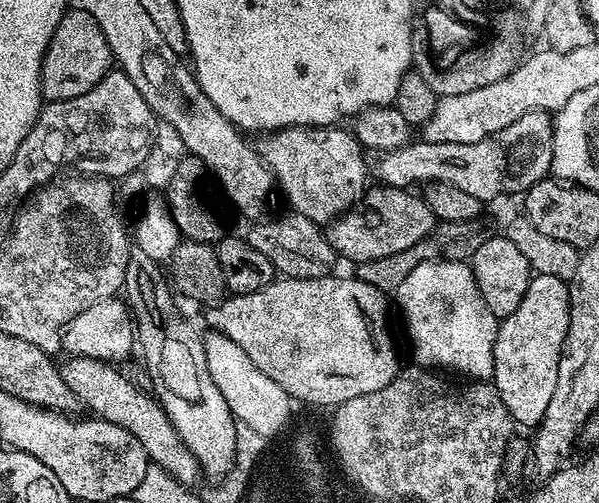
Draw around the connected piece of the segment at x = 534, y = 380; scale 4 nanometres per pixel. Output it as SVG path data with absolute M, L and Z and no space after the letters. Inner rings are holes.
M535 274L512 314L499 322L493 344L493 385L499 391L512 423L538 426L557 384L556 351L551 351L555 329L566 323L569 312L568 283L557 276Z

